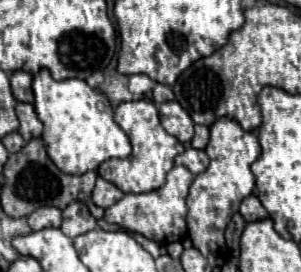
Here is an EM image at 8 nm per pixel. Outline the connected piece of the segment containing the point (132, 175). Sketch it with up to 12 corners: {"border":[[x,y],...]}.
{"border":[[148,99],[120,103],[114,121],[132,153],[98,167],[124,193],[162,187],[184,145]]}

